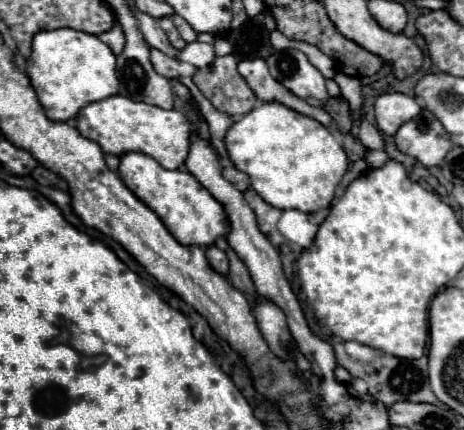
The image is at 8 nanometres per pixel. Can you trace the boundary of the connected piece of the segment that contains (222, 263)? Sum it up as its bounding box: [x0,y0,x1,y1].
[206,245,228,275]

